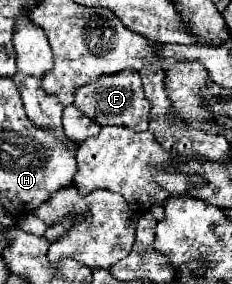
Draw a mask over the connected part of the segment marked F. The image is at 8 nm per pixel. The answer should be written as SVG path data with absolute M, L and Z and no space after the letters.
M125 70L123 74L113 74L107 78L99 78L99 82L91 82L75 92L75 106L91 116L101 126L127 126L131 130L145 132L149 124L149 100L143 94L143 84L137 72Z

